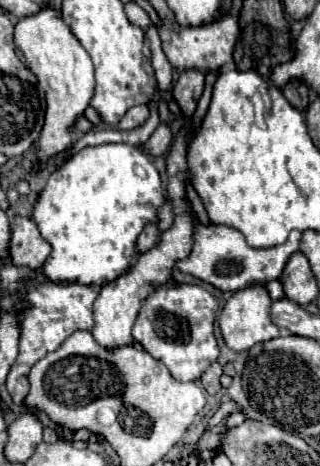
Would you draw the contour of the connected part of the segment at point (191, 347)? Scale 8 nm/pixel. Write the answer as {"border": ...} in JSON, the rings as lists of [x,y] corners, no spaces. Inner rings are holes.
{"border":[[[163,285],[149,295],[133,325],[133,337],[147,353],[159,359],[177,381],[195,381],[219,357],[213,335],[217,299],[199,285]]]}

